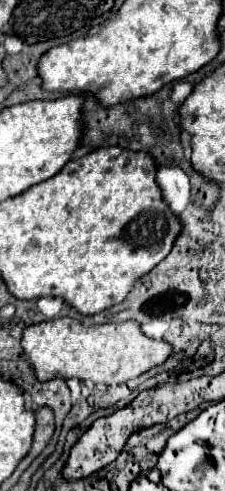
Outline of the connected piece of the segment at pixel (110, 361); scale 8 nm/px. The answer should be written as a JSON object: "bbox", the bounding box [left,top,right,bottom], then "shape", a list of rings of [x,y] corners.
{"bbox":[22,318,172,384],"shape":[[[54,318],[28,326],[22,336],[22,350],[28,356],[38,382],[52,378],[78,378],[92,380],[94,384],[120,384],[164,364],[172,352],[172,346],[164,340],[144,336],[136,322],[86,328],[72,318]]]}

